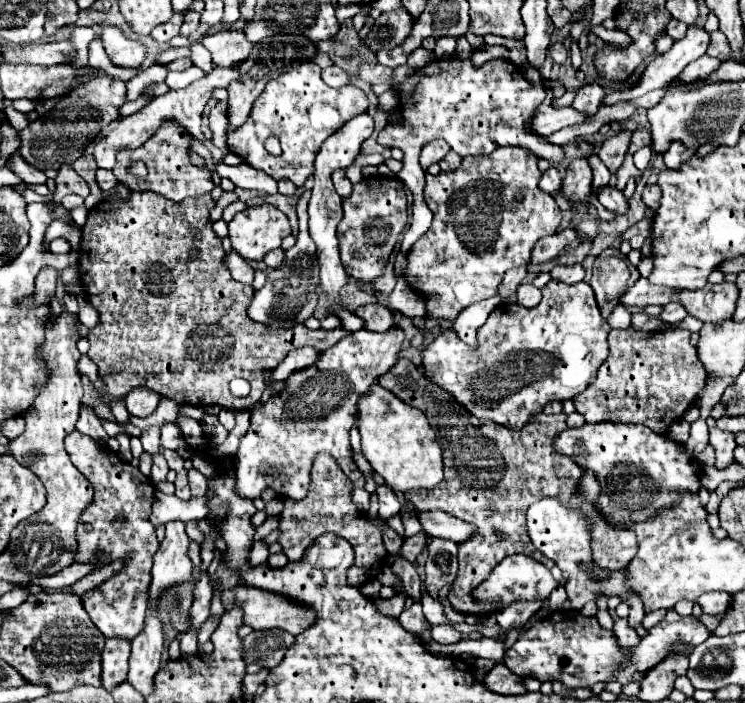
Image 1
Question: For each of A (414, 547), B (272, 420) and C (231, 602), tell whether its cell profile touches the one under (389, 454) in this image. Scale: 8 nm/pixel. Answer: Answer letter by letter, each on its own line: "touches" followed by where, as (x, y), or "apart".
A: apart
B: touches (358, 398)
C: apart

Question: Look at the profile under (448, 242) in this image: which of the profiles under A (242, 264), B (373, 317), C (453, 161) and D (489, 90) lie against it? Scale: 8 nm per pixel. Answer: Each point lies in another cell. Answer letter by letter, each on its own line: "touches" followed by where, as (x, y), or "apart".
A: apart
B: apart
C: touches (454, 169)
D: touches (428, 208)

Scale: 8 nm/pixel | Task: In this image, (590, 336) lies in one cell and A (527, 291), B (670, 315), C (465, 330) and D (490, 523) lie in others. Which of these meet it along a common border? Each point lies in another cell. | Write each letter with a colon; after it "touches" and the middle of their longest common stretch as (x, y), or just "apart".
A: touches (534, 305)
B: apart
C: touches (476, 329)
D: touches (447, 391)

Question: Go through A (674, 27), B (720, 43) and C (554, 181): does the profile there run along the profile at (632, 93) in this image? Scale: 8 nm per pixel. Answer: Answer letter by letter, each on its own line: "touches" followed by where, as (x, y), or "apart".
A: touches (684, 35)
B: touches (708, 43)
C: apart

